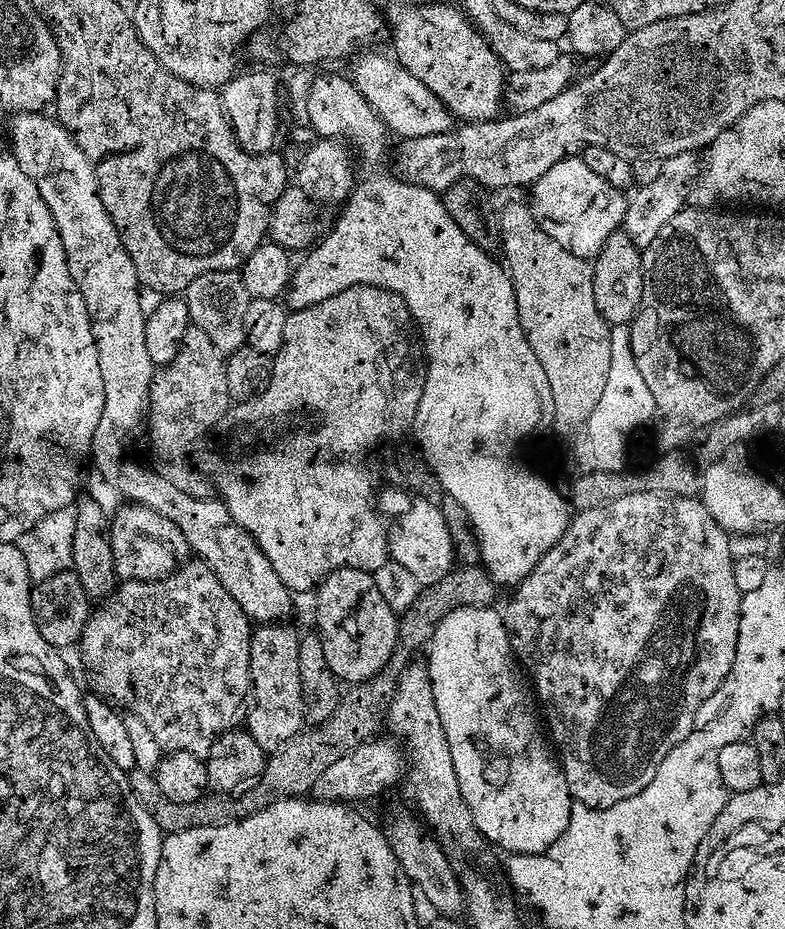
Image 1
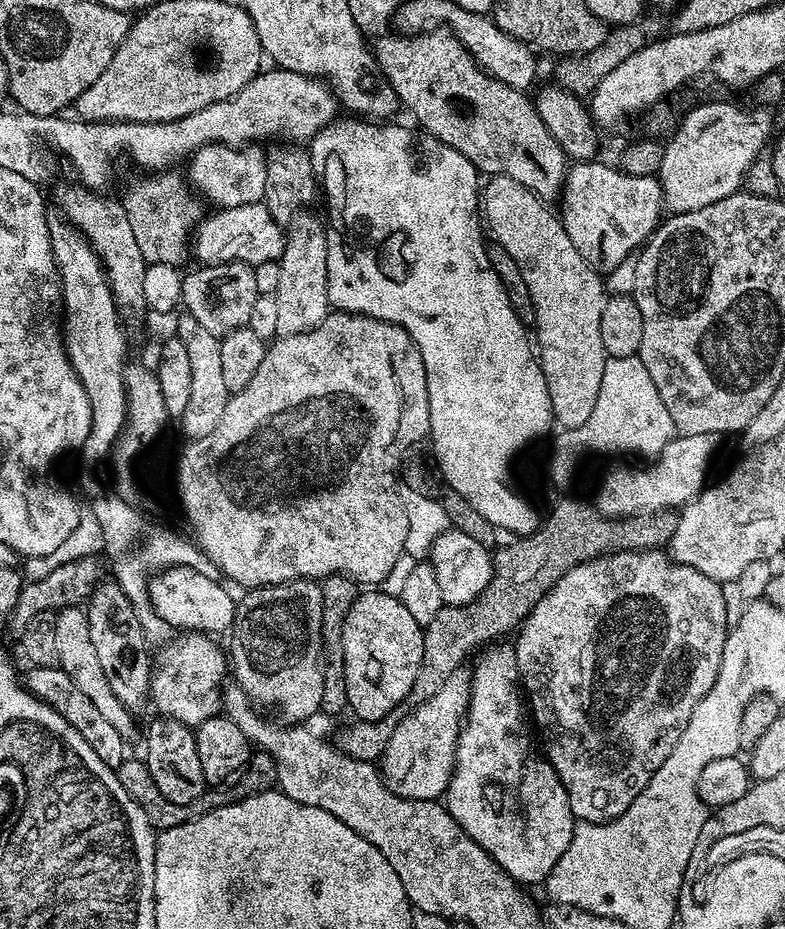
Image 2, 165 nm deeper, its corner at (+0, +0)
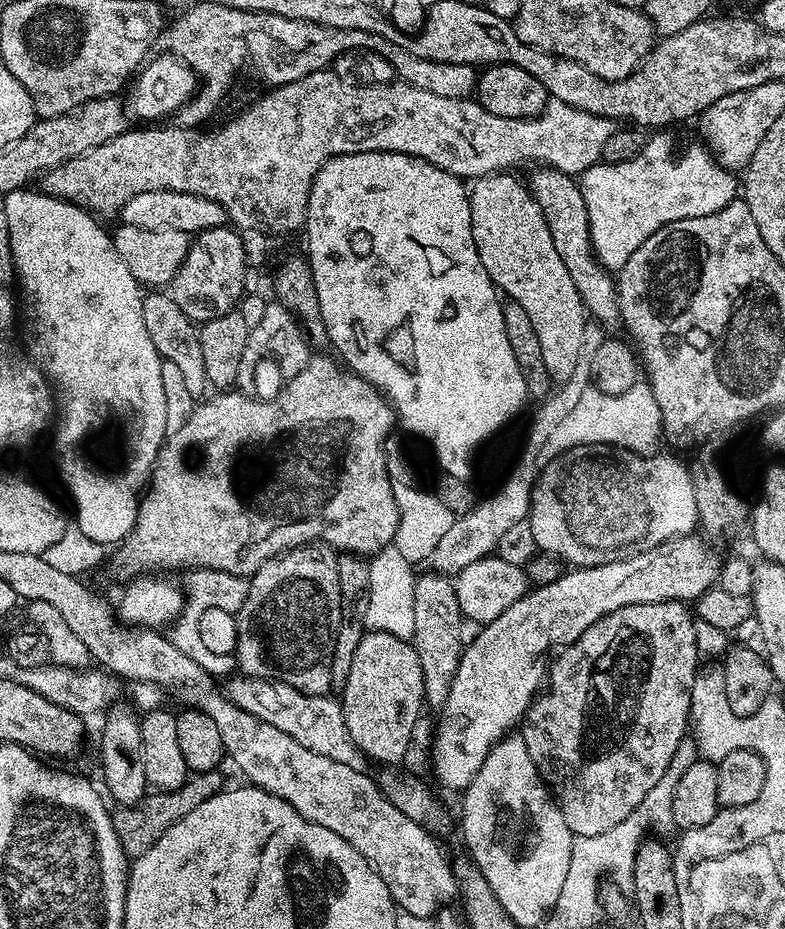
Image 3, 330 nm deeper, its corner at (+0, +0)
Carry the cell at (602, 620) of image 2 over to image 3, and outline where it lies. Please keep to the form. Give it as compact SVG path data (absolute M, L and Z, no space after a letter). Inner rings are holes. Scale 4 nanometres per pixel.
M678 600L622 606L620 610L614 610L598 622L594 622L594 626L587 628L574 643L561 647L560 657L557 660L555 657L551 661L546 673L546 687L533 700L531 708L522 721L522 735L526 742L526 750L530 750L530 758L534 758L534 766L540 771L540 777L548 785L556 803L560 805L562 818L566 818L566 826L570 826L573 837L606 834L606 830L614 830L618 822L626 822L626 818L630 818L630 814L642 802L642 798L646 798L646 794L654 790L658 778L666 774L670 766L670 758L674 758L678 746L686 738L687 732L684 731L690 728L691 691L696 681L696 673L701 667L700 644L696 641L695 623L697 624L697 621L694 619L693 609L687 603Z

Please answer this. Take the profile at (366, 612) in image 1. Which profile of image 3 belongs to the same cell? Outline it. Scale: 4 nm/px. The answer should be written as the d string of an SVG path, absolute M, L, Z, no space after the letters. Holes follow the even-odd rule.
M365 631L354 662L350 662L350 678L342 690L344 721L350 738L365 757L380 764L396 764L408 752L420 711L425 711L424 675L418 662L415 644L392 632Z

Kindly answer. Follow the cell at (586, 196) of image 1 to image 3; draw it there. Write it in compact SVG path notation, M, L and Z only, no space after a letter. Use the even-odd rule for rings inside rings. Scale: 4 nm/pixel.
M664 130L653 135L642 154L630 158L630 162L592 164L579 177L586 214L590 214L594 254L603 268L624 268L630 262L630 254L662 226L682 218L714 214L737 199L737 177L703 143L690 145L679 156L670 133Z

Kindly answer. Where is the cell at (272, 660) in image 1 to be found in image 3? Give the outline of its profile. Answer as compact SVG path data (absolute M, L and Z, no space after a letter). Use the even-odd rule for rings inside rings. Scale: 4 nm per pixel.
M303 544L301 548L270 558L249 581L249 593L240 612L235 614L238 626L236 662L245 676L286 682L305 696L326 696L333 691L332 659L338 630L338 618L342 614L342 594L338 586L338 552L328 544Z

